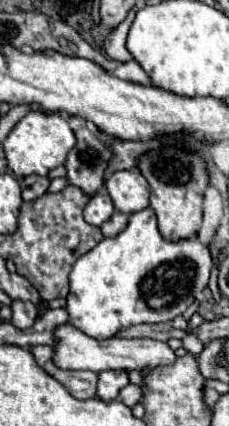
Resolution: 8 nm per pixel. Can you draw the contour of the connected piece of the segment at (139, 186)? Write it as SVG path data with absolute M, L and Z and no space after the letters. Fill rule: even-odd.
M138 169L114 171L106 181L106 189L114 201L114 207L126 215L148 207L150 187Z

